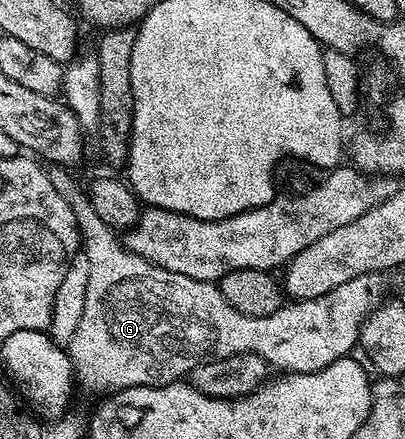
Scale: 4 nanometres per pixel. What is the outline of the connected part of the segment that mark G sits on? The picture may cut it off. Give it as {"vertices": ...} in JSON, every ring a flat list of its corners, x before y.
{"vertices":[[83,201,83,204,73,206,73,217,79,226,82,254,89,257,89,286,85,292,85,310,81,313,81,321,77,324,73,337,65,344,65,355,66,358,67,355,71,358,71,363,75,366,75,375,79,378,80,385,87,391,114,393,124,391,130,387,163,387,167,383,180,382,184,377,190,376,195,367,204,366,212,359,229,358,241,353,257,353,261,357,265,357,265,361,272,368,280,367,278,370,283,373,313,373,314,371,320,371,329,365,333,365,333,361,350,356,351,350,358,344,361,325,373,314,375,308,384,302,386,296,383,295,387,291,387,283,383,280,386,278,380,272,374,271,368,275,353,277,353,281,345,281,345,285,337,285,337,289,329,289,329,293,321,293,321,297,284,302,283,307,277,309,277,313,273,313,269,317,245,317,245,313,237,313,237,309,233,309,233,305,229,305,229,301,225,301,225,297,220,293,215,283,197,281,193,277,185,277,181,273,169,273,169,269,161,269,127,250,115,228,105,225,105,221,101,221,101,217,97,217,97,209,93,209,90,201]]}

